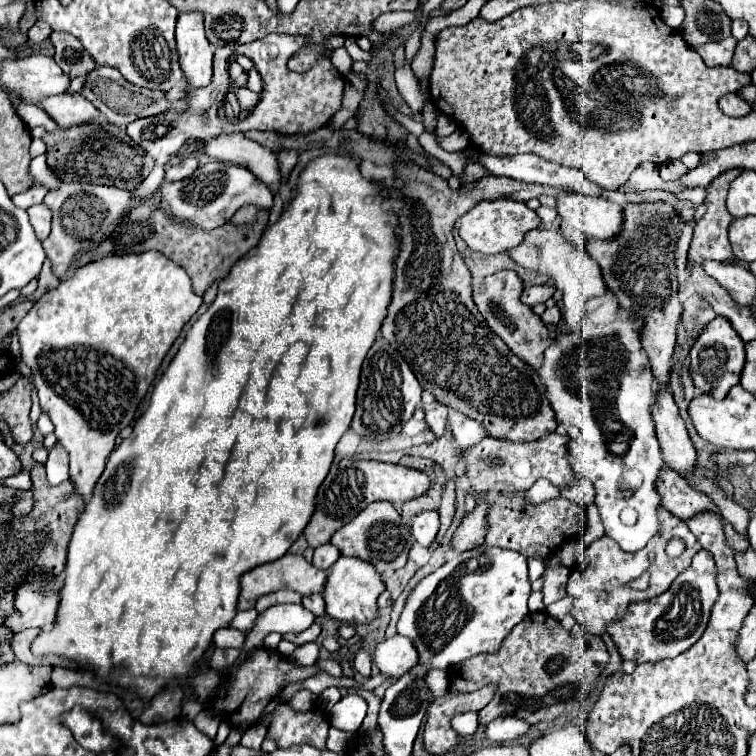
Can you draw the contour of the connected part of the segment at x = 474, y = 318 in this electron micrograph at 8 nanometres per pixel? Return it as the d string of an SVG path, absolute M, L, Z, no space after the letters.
M410 162L396 164L396 178L408 186L404 188L406 208L398 212L400 254L396 258L394 298L382 324L382 336L404 356L418 382L430 390L440 404L478 420L488 436L512 442L534 442L556 432L558 422L538 372L520 360L504 340L490 330L474 306L470 270L456 250L452 226L478 198L518 198L526 202L542 194L558 198L570 190L484 176L474 182L470 194L462 194L462 190L450 190L444 178L428 170Z

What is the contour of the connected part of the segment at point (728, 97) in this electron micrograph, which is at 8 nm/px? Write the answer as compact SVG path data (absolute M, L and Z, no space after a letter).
M724 94L720 100L718 100L718 108L726 114L726 116L746 116L750 110L752 110L752 106L748 104L748 102L744 102L738 94Z

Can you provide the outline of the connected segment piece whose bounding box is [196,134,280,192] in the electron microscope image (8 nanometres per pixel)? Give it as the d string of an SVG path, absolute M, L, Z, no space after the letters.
M218 134L210 140L204 140L200 144L200 150L196 150L212 160L226 162L226 164L242 164L246 166L256 178L260 178L264 184L272 188L272 192L278 192L280 188L280 174L278 174L278 162L276 154L268 148L260 146L258 142L248 140L244 134Z

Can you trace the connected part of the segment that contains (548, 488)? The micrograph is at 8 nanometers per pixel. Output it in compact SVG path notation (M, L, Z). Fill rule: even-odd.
M544 478L536 480L534 486L526 492L526 498L530 498L530 502L544 502L544 500L550 500L550 498L556 498L556 496L560 496L560 490Z

